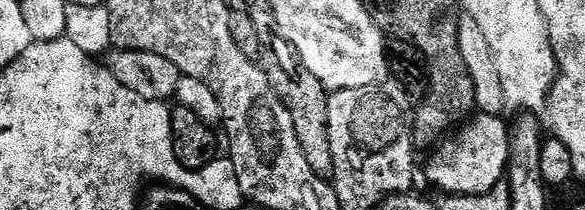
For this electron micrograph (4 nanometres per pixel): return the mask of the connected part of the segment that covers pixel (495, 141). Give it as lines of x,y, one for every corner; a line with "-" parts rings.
475,114
432,152
426,177
443,194
485,194
505,178
509,161
509,124
499,116

